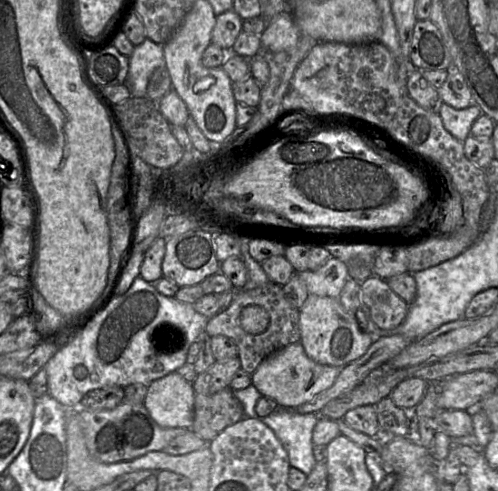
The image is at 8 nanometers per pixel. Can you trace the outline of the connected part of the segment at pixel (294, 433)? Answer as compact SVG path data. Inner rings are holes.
M278 407L265 417L262 423L268 426L287 452L290 466L310 474L316 461L313 456L312 432L317 424L317 413L299 413L294 408Z

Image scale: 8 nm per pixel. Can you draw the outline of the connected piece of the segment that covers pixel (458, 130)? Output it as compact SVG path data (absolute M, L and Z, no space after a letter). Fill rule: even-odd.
M444 102L439 111L445 129L462 143L470 135L473 123L481 114L482 111L478 105L455 109Z

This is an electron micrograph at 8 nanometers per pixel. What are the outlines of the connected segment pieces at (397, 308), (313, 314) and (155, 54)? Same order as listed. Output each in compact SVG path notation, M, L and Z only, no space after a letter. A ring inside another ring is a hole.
M372 275L361 283L362 301L369 308L373 322L382 330L392 330L406 318L409 305L379 276Z
M309 294L300 308L299 327L305 353L324 365L344 367L365 354L374 341L374 337L360 328L354 315L342 306L337 297Z
M145 38L141 44L134 46L134 50L129 57L129 68L127 74L127 81L130 82L129 90L133 97L146 96L148 81L152 73L160 66L166 66L163 45L153 42L149 38Z

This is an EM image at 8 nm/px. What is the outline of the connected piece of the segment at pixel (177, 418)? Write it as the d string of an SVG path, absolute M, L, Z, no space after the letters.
M174 371L148 385L143 403L159 426L192 429L194 398L192 383Z

